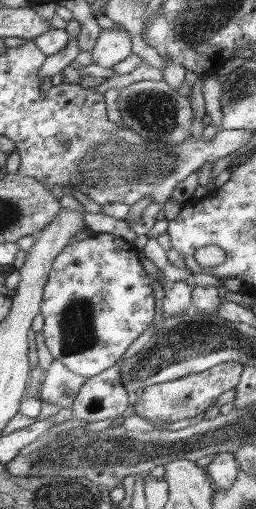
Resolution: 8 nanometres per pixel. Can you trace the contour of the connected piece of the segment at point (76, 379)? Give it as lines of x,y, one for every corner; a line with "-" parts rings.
55,360
47,369
41,389
41,400
57,405
60,410
69,409
87,379
83,375
72,373
61,361

